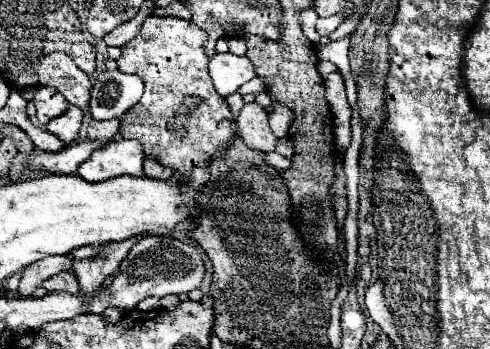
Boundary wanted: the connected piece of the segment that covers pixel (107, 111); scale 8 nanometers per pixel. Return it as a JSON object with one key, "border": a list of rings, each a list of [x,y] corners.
{"border":[[[119,69],[99,73],[91,89],[91,117],[93,119],[121,117],[141,99],[143,87],[145,85],[141,77],[121,73]]]}

